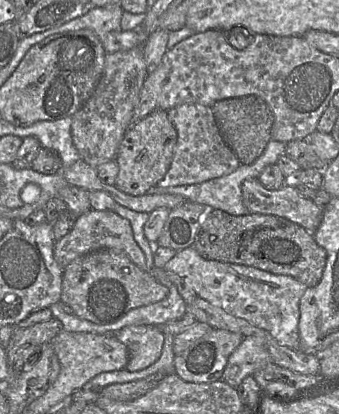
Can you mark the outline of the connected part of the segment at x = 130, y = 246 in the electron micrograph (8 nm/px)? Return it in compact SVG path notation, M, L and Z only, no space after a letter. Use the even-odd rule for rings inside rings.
M90 209L79 215L72 230L54 244L54 258L64 269L76 258L100 249L116 249L124 252L140 269L146 270L145 256L133 237L130 222L112 210Z

